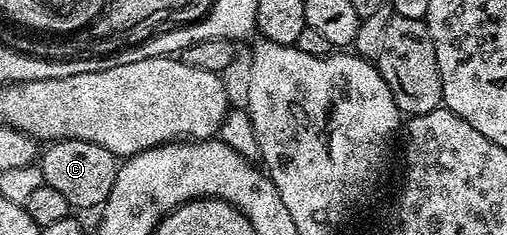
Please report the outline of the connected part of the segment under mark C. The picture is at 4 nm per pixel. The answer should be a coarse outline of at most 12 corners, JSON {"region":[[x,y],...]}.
{"region":[[56,139],[37,166],[72,209],[102,208],[119,163],[93,141]]}

